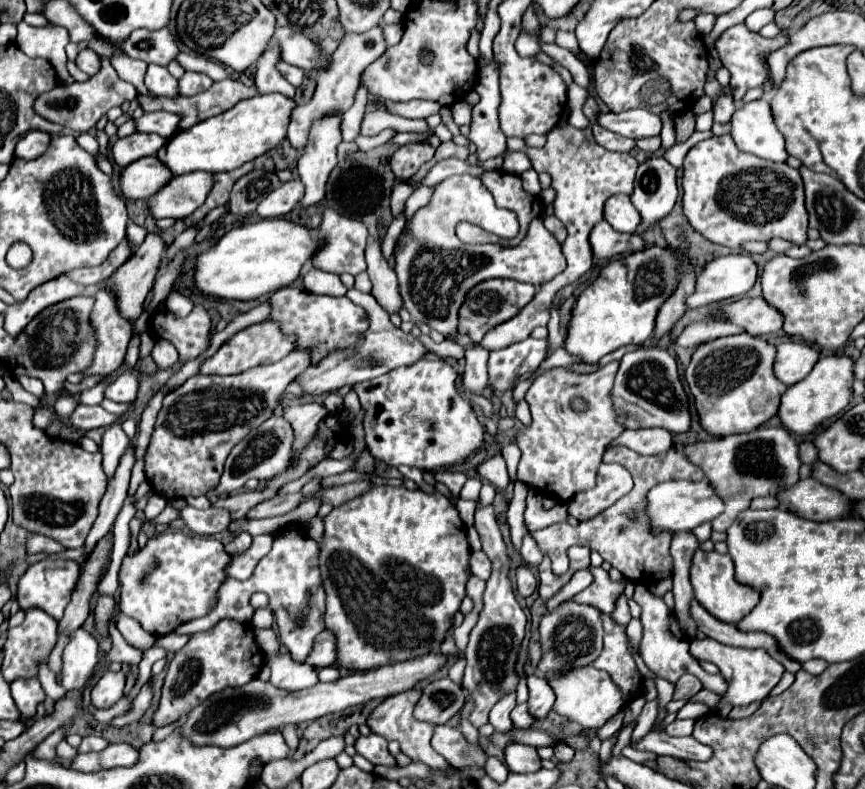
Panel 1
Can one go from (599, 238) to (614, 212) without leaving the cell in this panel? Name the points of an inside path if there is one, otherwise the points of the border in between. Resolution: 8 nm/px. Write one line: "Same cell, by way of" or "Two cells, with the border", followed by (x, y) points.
Two cells, with the border (604, 220), (618, 232), (626, 234), (637, 233)

